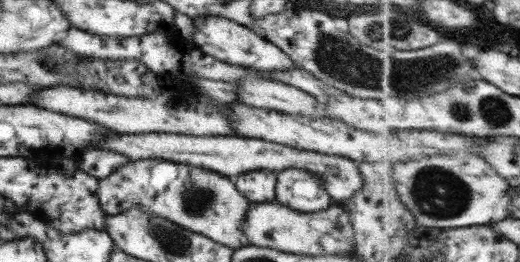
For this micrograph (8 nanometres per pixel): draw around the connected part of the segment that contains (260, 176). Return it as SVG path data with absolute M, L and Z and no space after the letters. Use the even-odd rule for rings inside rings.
M251 171L251 173L241 173L233 181L235 189L245 199L251 201L271 201L273 199L273 185L275 185L275 175L269 171Z

